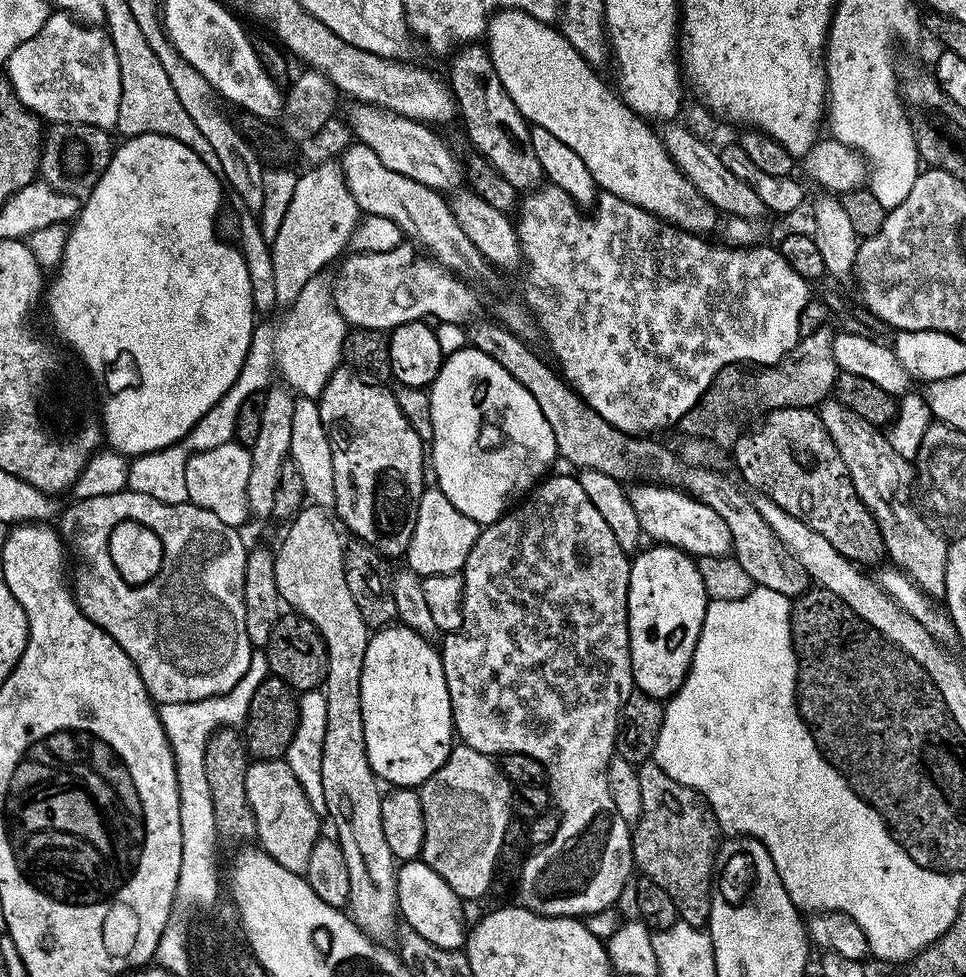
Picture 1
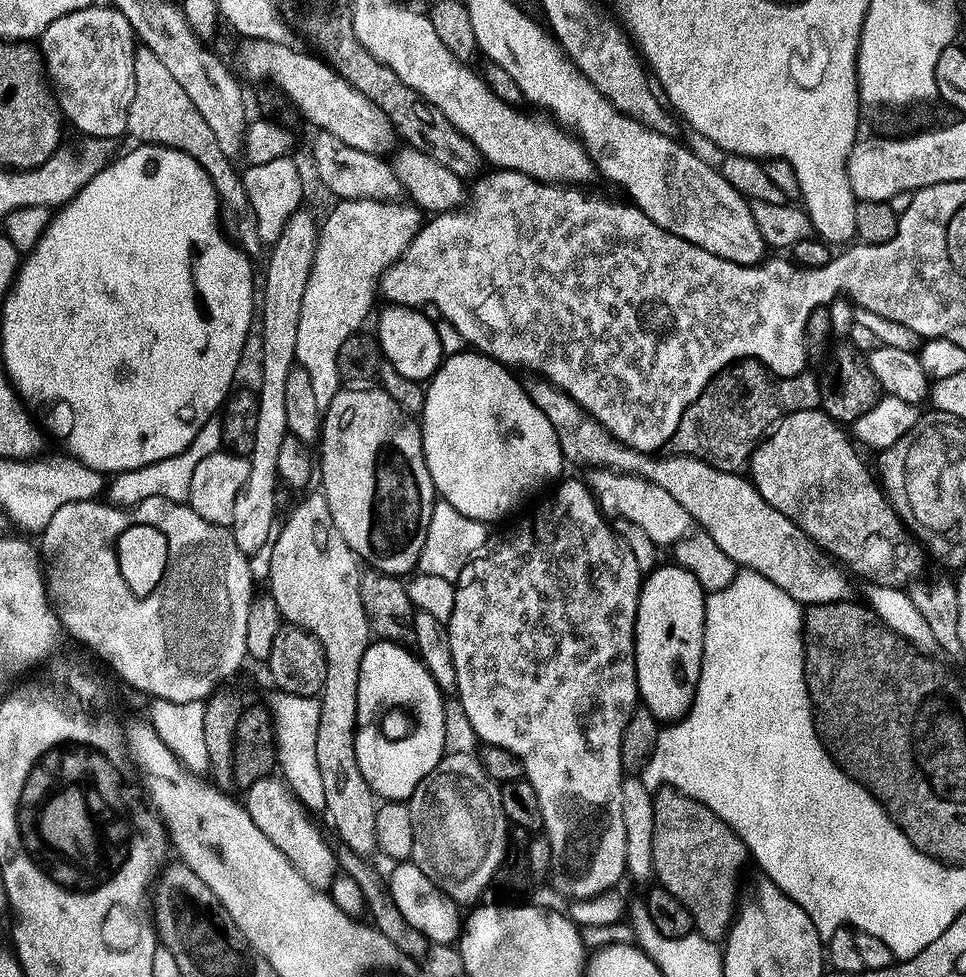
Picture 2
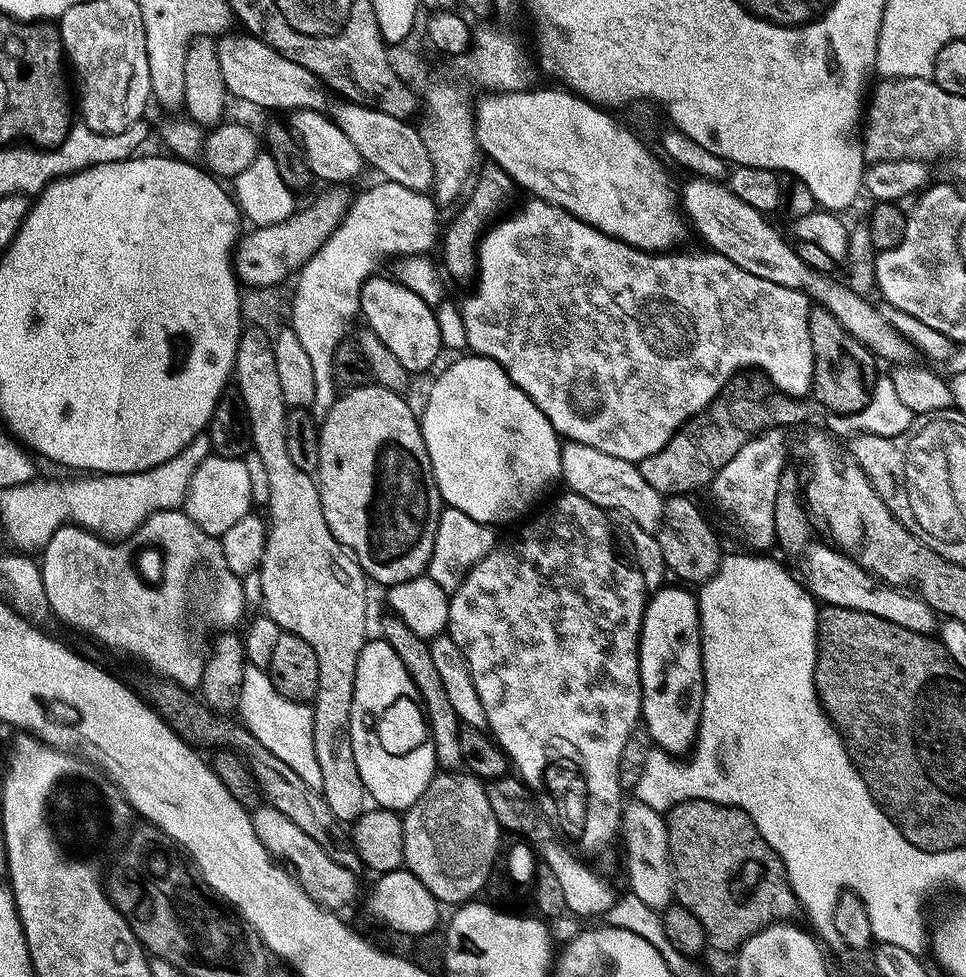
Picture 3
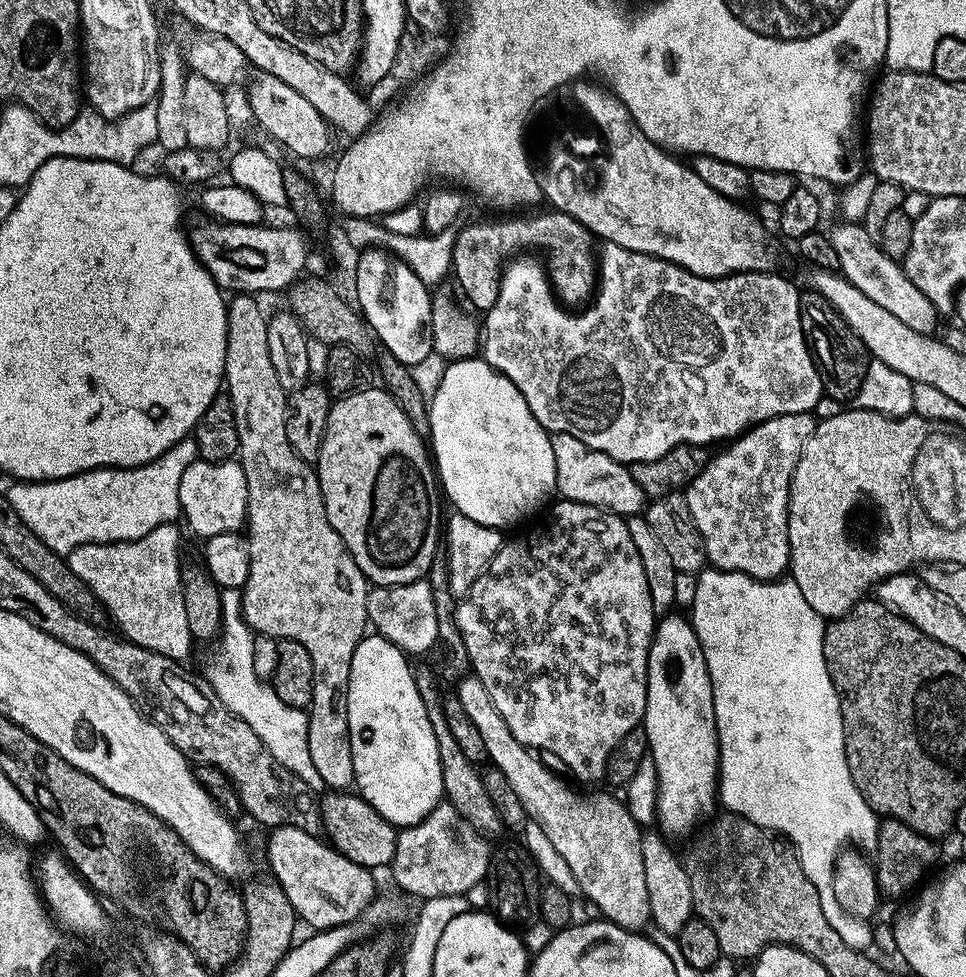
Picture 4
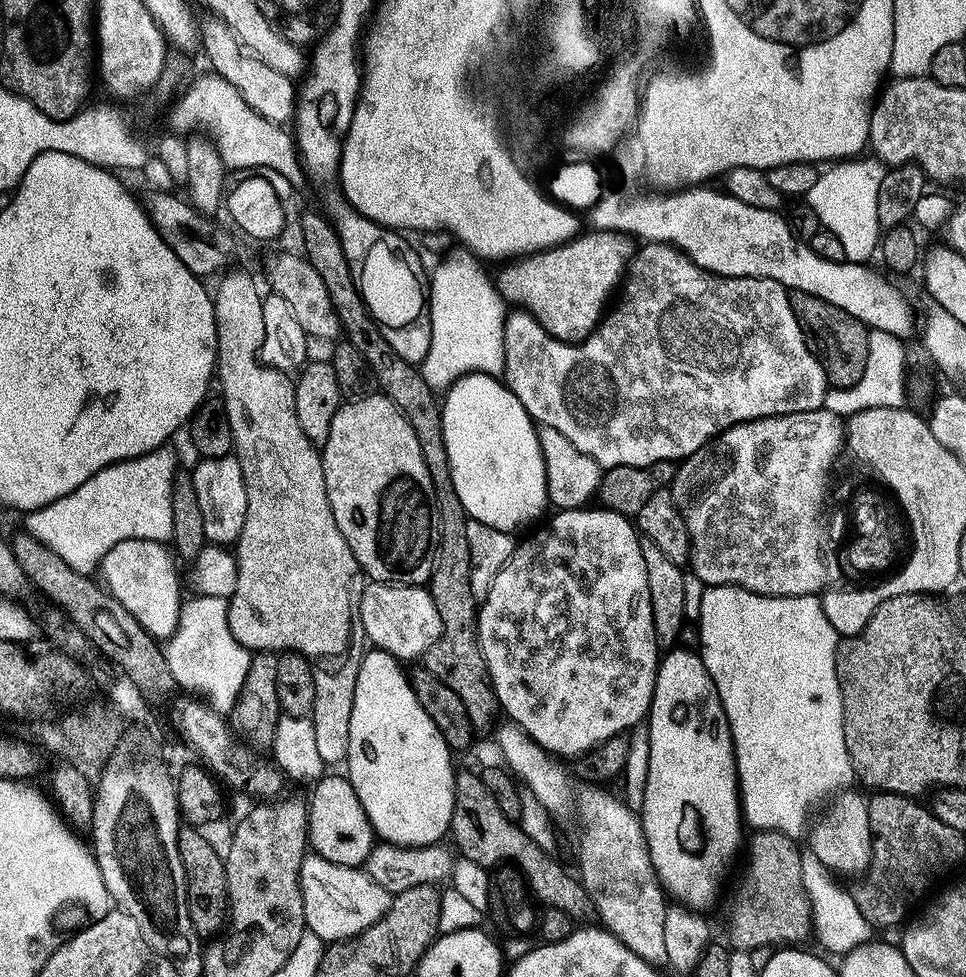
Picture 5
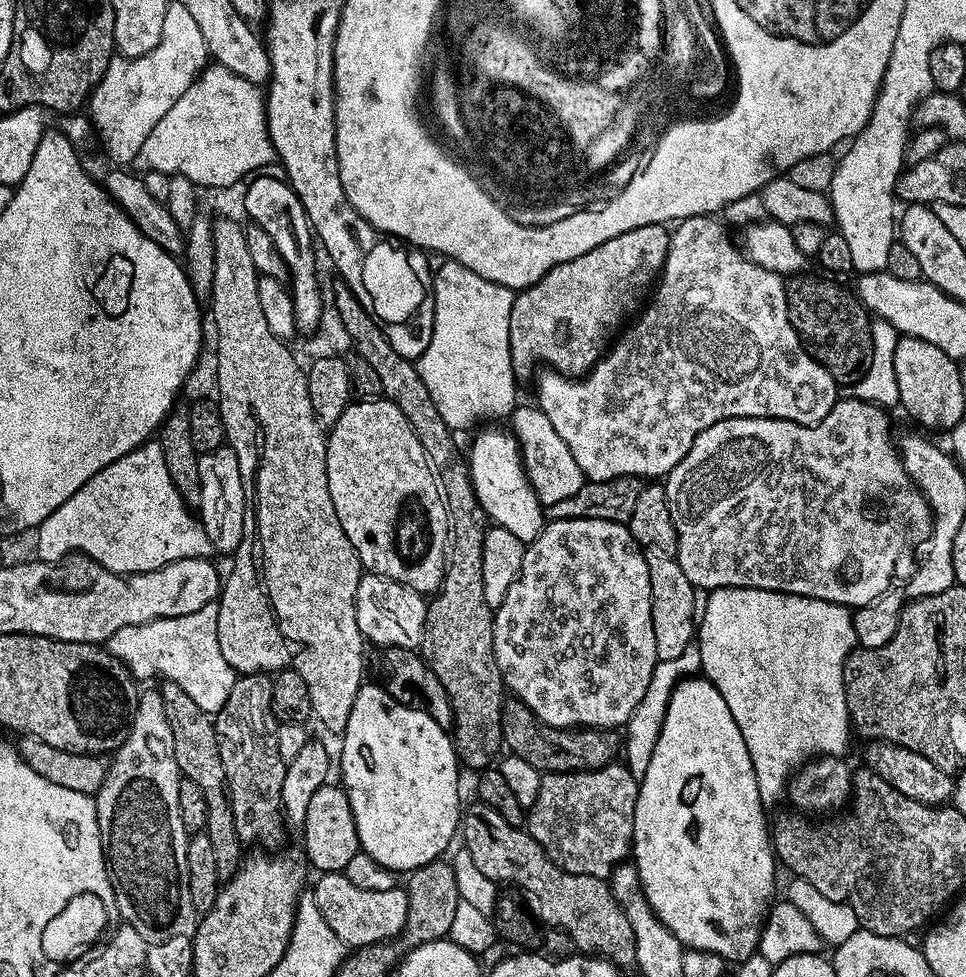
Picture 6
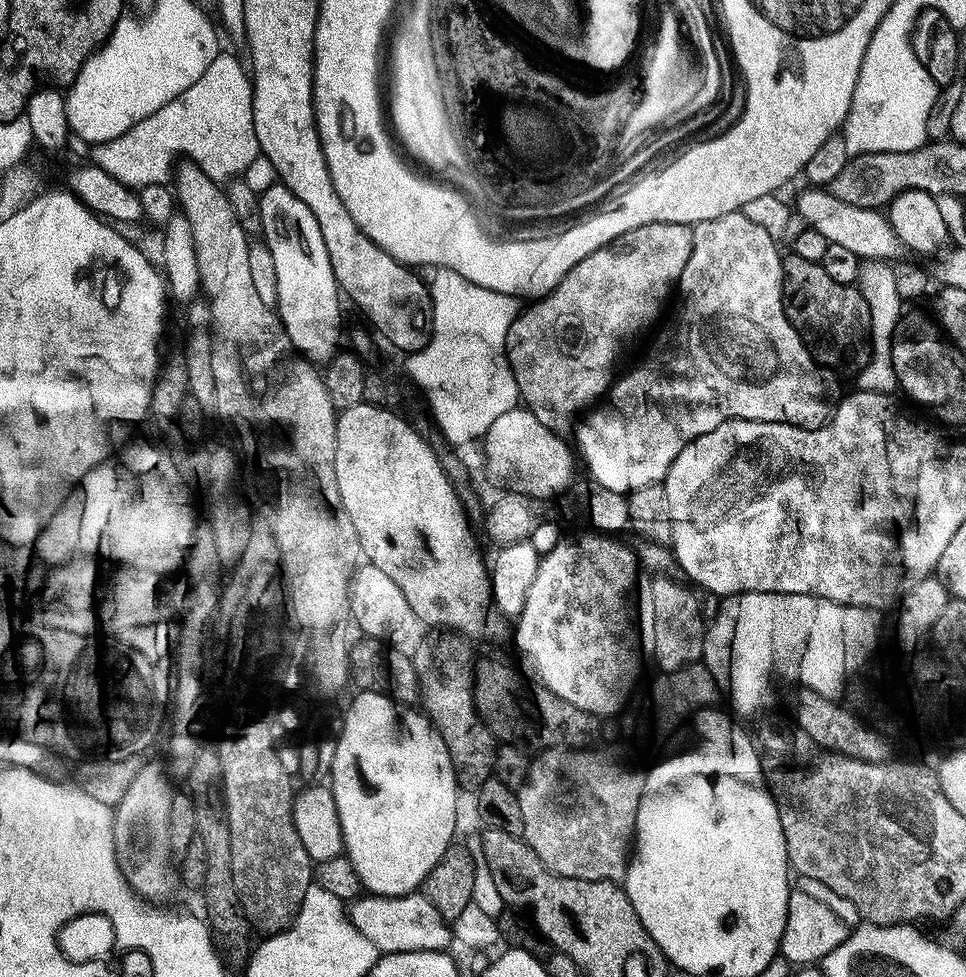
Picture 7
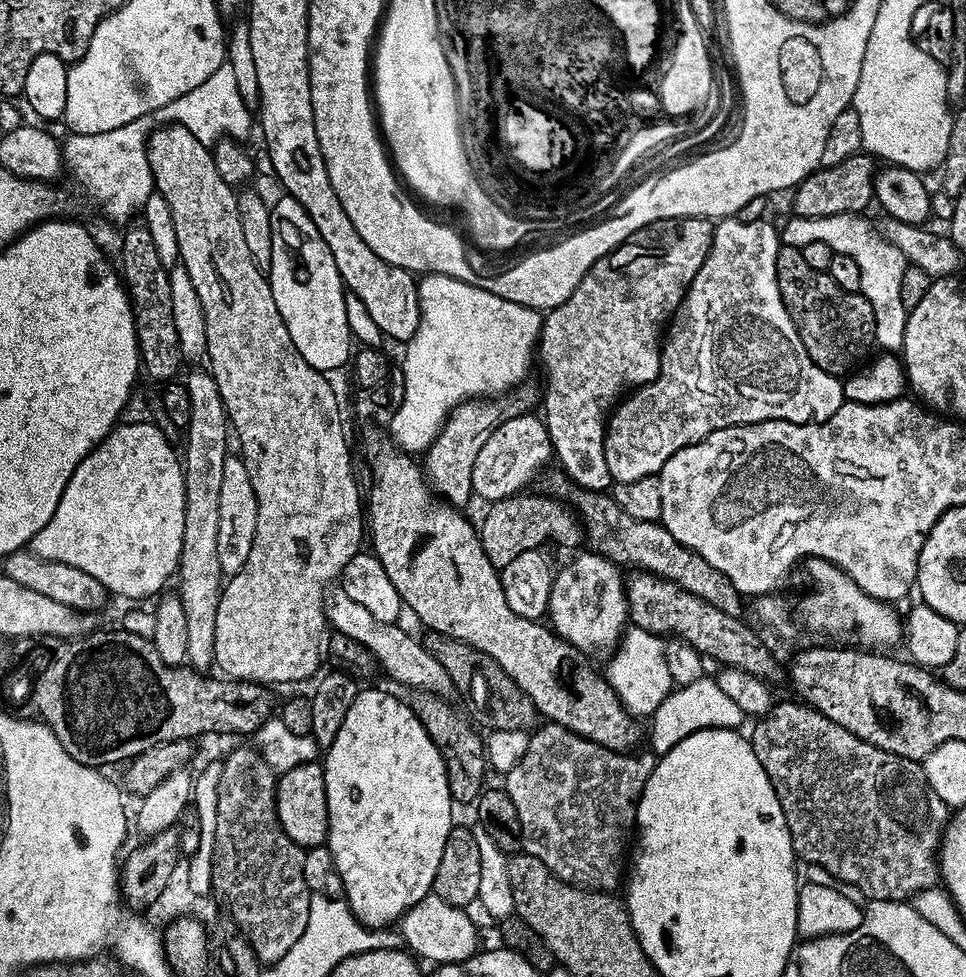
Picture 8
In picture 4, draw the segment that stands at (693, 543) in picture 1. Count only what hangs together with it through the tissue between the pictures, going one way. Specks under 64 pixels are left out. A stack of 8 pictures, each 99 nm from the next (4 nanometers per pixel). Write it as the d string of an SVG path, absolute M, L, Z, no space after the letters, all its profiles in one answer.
M554 432L551 433L551 438L556 467L556 492L563 499L589 504L595 508L606 508L625 518L639 516L645 511L644 491L640 489L638 482L634 482L629 465L592 449L573 434Z

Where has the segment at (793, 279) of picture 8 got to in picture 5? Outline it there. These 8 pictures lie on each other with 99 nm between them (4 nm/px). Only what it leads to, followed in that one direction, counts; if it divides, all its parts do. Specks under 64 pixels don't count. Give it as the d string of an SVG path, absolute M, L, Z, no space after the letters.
M792 292L790 306L794 310L794 318L798 318L805 340L828 376L829 385L842 389L854 387L866 370L869 329L858 318L846 314L846 310L830 306L830 302L814 294Z

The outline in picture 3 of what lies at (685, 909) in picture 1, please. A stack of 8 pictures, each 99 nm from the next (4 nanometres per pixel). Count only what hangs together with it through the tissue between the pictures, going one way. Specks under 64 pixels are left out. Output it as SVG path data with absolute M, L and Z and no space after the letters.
M687 800L669 808L666 819L672 855L674 900L686 906L686 910L690 910L690 914L702 922L709 949L735 953L760 929L791 921L795 917L792 915L798 912L796 895L788 881L782 858L778 858L766 838L758 834L758 826L754 826L754 822L741 808L715 804L709 800Z

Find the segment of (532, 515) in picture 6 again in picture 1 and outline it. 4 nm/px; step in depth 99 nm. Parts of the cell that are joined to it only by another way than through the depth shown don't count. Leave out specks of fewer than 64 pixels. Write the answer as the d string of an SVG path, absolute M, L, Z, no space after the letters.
M465 346L462 350L447 356L444 363L440 365L436 380L430 385L428 396L433 419L433 436L430 441L430 468L431 471L432 468L436 471L437 481L435 480L435 483L438 485L440 492L446 494L446 498L450 498L450 502L454 502L454 506L458 506L458 510L462 510L462 514L466 514L466 518L470 518L475 524L487 526L500 519L521 497L531 492L541 480L549 475L550 469L548 467L552 463L557 463L558 453L554 442L554 430L550 430L550 422L546 422L546 418L542 418L542 410L538 406L538 402L534 402L530 390L526 390L526 386L522 386L522 382L510 378L510 374L506 374L506 370L502 370L502 366L498 366L498 362L494 362L494 358L490 358L490 354L471 346Z

